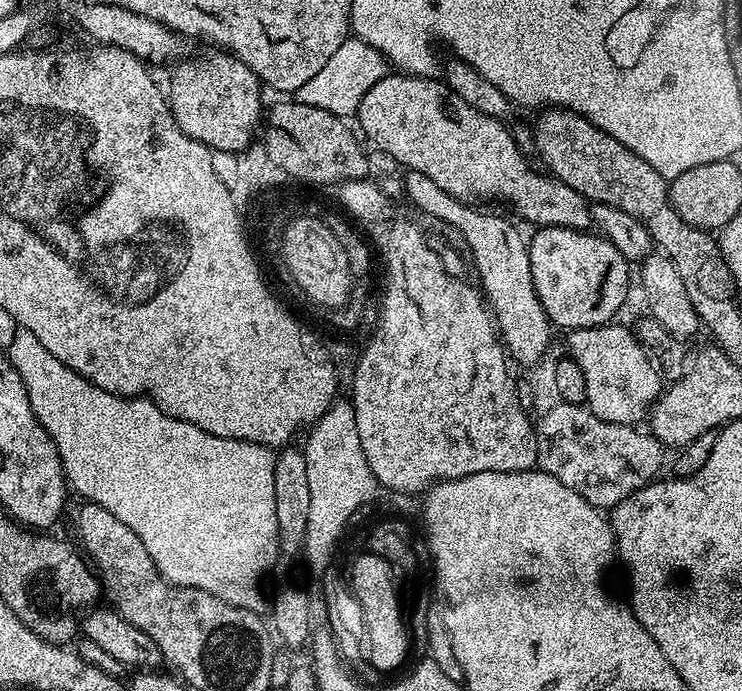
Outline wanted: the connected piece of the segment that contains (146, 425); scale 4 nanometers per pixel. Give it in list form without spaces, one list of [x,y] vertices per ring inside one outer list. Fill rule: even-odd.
[[[18,328],[6,355],[18,370],[22,386],[26,386],[38,422],[58,450],[71,491],[126,522],[142,538],[142,546],[171,584],[201,588],[239,608],[260,612],[264,596],[259,586],[265,577],[258,574],[258,550],[264,544],[268,548],[276,520],[273,453],[262,444],[206,434],[190,422],[167,416],[153,400],[143,396],[119,396],[94,386],[70,366],[58,362],[25,328]]]

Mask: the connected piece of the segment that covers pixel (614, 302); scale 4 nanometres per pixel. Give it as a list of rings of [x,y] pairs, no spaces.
[[[537,227],[536,232],[527,241],[528,253],[530,254],[530,270],[534,278],[534,290],[538,294],[538,298],[542,302],[542,306],[546,310],[549,321],[557,329],[564,328],[563,330],[571,330],[573,328],[589,328],[590,326],[598,326],[599,324],[607,324],[617,319],[616,311],[624,304],[624,299],[628,296],[628,268],[630,262],[622,254],[618,254],[618,250],[613,246],[607,238],[593,234],[591,231],[579,232],[573,228],[542,228]]]

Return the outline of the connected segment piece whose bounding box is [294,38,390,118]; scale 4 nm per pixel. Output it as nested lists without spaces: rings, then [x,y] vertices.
[[[349,38],[342,42],[342,46],[338,46],[338,50],[334,50],[332,57],[326,61],[326,66],[322,66],[322,70],[318,70],[310,82],[304,83],[294,93],[294,99],[298,104],[318,106],[318,110],[330,110],[330,114],[335,116],[352,118],[355,117],[362,98],[366,98],[366,90],[370,90],[374,82],[389,75],[389,72],[387,59],[381,52],[374,50],[374,46]]]

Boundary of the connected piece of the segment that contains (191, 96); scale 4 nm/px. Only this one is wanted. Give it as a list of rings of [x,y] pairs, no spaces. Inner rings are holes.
[[[222,50],[213,53],[179,61],[174,66],[177,67],[168,85],[169,104],[179,128],[188,137],[202,141],[212,150],[240,154],[262,120],[262,81],[231,53]]]

